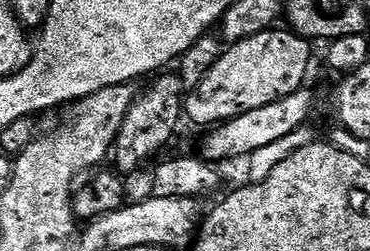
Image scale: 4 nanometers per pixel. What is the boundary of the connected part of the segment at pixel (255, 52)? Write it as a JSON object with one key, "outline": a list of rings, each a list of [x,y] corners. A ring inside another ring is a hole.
{"outline":[[[277,30],[271,36],[259,33],[231,44],[221,52],[218,63],[214,63],[203,78],[204,89],[200,96],[187,98],[187,120],[212,127],[305,88],[308,64],[312,61],[312,49],[308,45],[311,44],[294,31],[280,36]]]}

